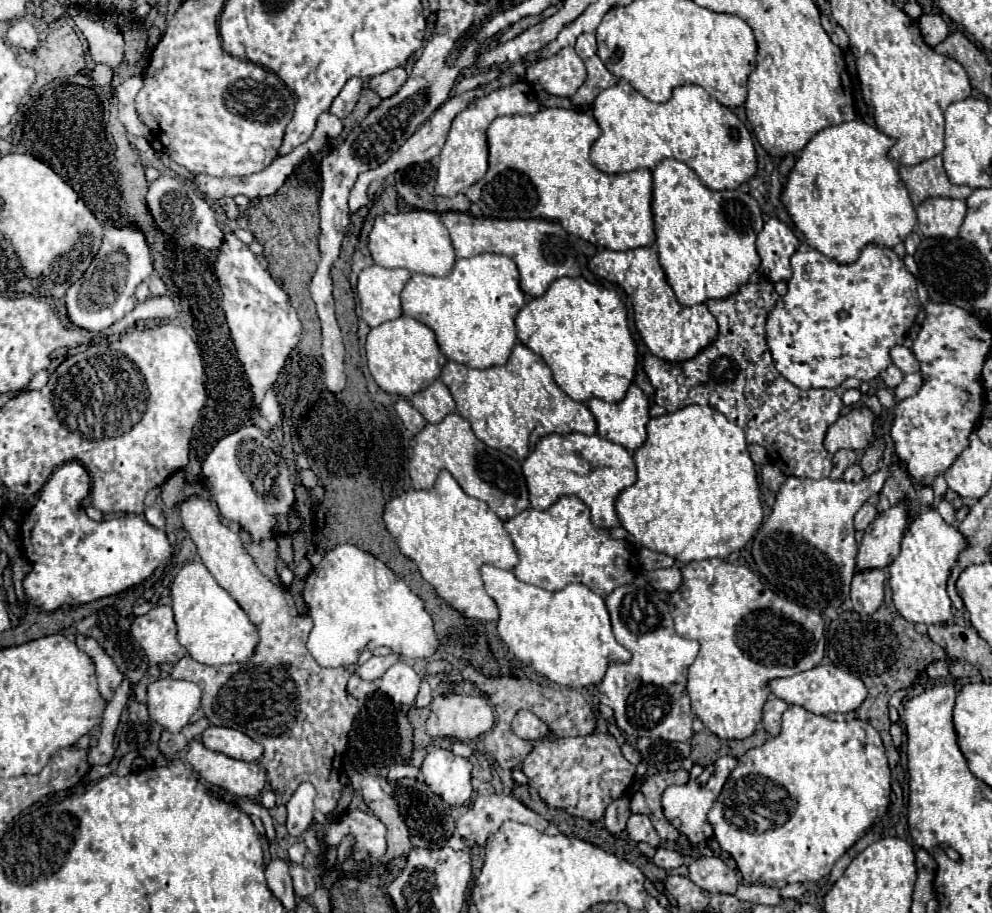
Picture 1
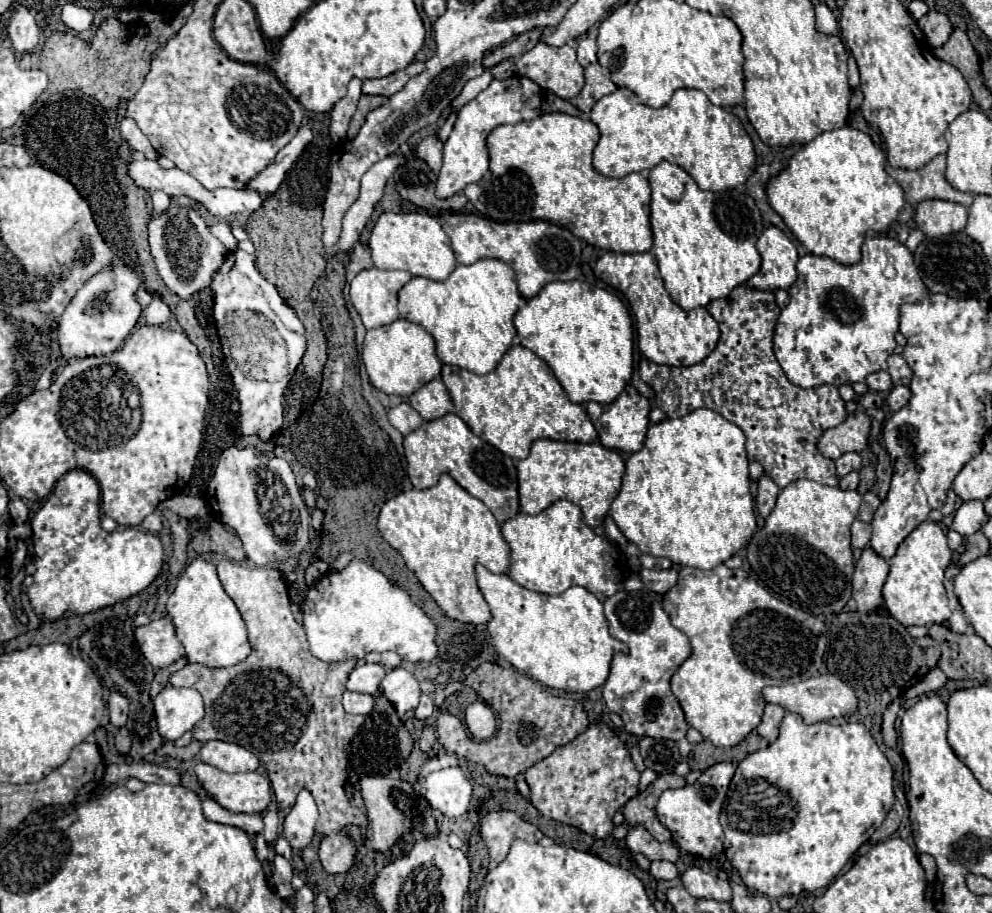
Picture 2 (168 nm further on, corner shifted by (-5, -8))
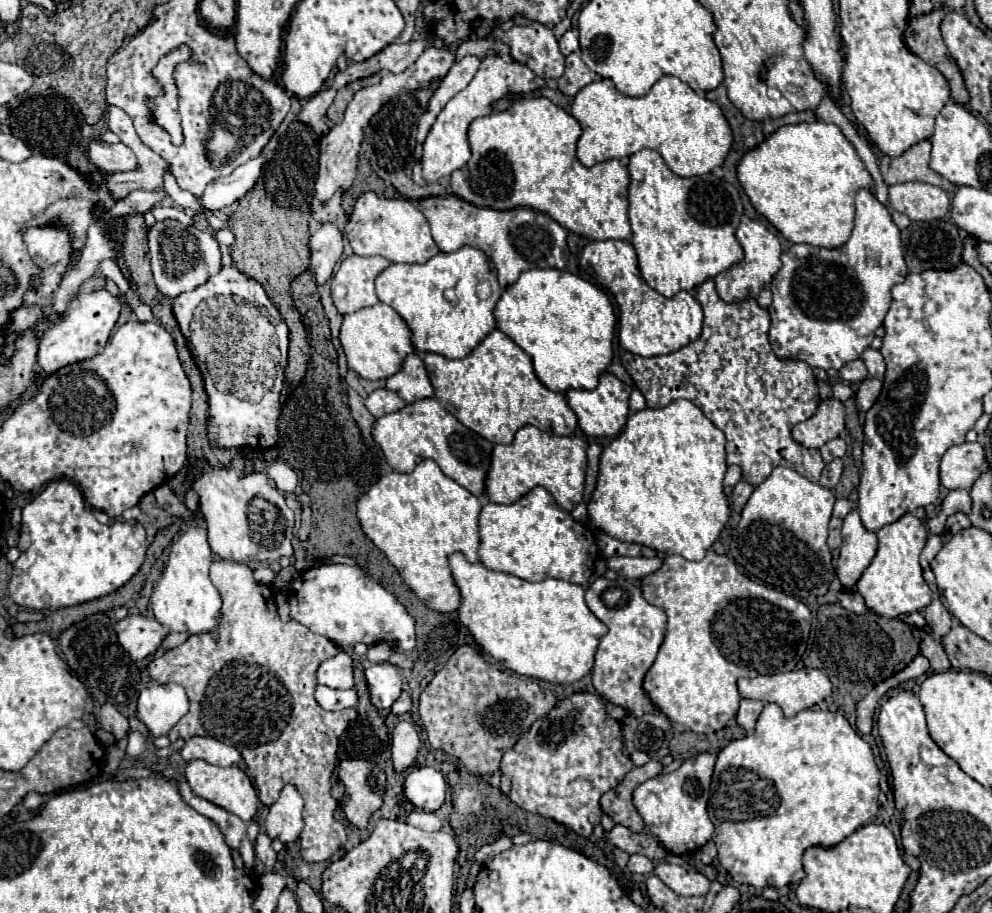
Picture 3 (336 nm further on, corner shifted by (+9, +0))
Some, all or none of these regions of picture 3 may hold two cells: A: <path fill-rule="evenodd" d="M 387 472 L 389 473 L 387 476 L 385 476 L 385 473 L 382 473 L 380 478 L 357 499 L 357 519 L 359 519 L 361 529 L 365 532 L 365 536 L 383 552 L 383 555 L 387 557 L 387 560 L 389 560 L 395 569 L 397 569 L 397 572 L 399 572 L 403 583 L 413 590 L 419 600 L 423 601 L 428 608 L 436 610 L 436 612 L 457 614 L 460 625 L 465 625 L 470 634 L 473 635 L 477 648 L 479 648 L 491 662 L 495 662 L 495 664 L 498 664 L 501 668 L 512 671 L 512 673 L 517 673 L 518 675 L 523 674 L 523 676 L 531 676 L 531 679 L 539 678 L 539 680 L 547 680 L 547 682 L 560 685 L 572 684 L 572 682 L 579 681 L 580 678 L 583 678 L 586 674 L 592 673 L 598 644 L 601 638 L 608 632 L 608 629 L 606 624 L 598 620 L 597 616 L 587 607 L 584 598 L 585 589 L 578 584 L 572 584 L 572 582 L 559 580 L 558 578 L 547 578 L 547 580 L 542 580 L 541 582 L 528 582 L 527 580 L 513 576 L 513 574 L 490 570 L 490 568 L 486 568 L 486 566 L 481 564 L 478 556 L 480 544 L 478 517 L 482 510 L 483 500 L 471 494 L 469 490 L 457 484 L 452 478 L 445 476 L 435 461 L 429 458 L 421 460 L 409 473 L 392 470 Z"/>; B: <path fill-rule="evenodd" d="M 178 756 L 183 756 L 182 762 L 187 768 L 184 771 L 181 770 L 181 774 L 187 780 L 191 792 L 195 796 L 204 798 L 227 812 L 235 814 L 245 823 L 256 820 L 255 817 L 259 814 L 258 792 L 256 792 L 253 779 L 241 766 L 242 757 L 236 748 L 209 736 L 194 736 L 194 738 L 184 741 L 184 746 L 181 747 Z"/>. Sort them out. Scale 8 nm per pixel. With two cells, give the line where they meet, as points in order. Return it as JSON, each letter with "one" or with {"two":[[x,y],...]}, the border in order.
{"A":{"two":[[479,562],[469,562],[459,551],[453,551],[446,558],[460,594],[455,612]]},"B":{"two":[[185,763],[191,759],[204,759],[209,763],[222,766],[240,764]]}}

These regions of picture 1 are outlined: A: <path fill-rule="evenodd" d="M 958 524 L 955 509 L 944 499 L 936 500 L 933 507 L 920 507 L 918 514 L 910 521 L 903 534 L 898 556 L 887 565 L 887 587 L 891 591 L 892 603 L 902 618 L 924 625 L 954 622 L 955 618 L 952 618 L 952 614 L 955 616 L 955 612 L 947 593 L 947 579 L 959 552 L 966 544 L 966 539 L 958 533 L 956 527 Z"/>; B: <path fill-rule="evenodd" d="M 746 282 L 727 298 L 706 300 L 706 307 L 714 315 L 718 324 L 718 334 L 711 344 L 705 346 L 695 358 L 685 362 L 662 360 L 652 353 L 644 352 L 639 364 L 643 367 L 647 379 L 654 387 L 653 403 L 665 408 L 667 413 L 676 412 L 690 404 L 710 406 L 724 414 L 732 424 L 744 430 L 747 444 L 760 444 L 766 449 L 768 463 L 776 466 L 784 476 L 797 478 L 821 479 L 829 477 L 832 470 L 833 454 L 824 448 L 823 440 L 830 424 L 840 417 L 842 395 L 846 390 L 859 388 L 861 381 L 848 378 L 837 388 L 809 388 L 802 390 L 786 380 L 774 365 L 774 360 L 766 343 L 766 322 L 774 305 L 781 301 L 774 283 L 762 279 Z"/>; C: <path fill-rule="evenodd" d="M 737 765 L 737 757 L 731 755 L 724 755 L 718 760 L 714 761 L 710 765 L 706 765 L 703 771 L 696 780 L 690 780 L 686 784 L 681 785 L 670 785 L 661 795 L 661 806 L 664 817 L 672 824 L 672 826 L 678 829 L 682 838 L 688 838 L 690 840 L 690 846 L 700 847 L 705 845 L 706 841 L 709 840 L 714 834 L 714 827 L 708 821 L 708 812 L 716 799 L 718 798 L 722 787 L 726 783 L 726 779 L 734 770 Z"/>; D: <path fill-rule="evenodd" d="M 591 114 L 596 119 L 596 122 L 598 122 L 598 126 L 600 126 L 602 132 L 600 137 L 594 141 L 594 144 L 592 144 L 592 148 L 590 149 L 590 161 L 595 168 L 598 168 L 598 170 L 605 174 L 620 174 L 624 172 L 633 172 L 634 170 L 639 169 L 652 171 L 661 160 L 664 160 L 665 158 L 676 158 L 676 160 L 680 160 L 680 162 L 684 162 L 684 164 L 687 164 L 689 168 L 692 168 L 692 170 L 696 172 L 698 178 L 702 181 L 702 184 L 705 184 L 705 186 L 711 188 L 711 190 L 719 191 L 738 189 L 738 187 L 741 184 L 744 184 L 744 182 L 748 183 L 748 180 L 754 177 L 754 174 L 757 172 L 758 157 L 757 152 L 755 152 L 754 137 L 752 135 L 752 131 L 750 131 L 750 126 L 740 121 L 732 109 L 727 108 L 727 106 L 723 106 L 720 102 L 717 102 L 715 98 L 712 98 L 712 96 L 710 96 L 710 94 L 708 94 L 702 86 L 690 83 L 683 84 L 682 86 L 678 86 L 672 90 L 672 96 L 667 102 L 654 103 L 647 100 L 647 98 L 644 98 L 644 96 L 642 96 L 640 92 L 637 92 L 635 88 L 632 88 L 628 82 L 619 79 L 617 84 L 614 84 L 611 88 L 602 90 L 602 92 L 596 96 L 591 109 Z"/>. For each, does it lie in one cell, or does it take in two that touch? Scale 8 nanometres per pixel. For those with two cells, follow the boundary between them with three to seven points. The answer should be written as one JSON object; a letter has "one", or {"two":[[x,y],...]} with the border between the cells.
{"A":{"two":[[934,505],[936,511],[948,523],[955,526]]},"B":"one","C":"one","D":"one"}

